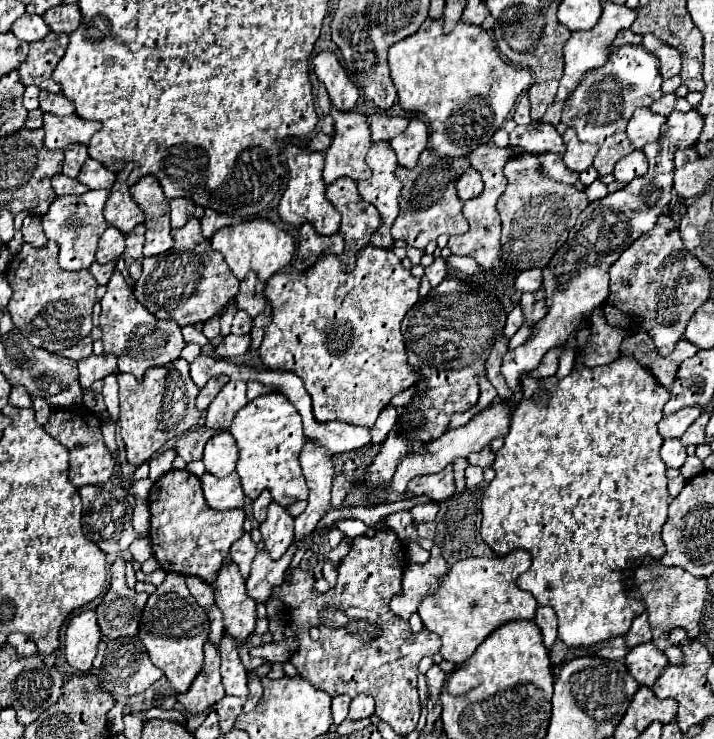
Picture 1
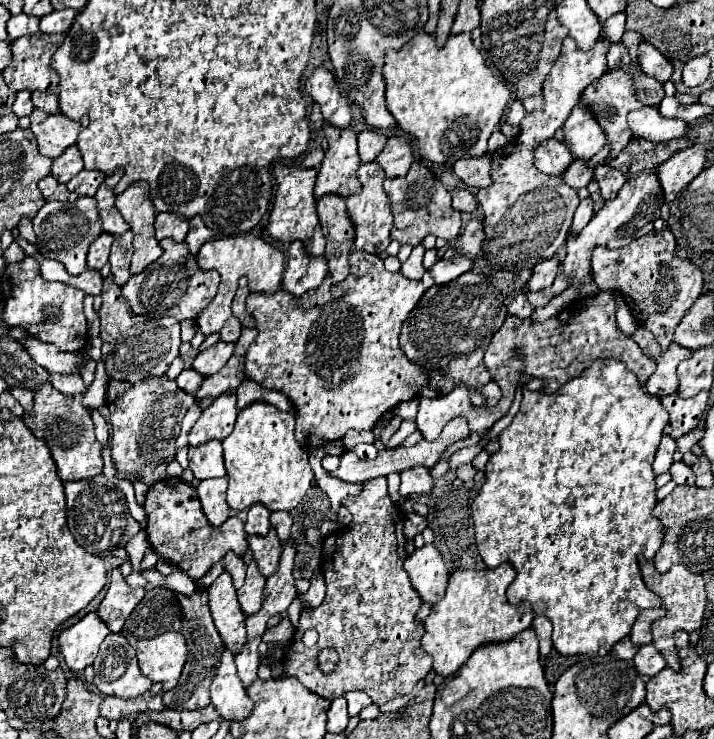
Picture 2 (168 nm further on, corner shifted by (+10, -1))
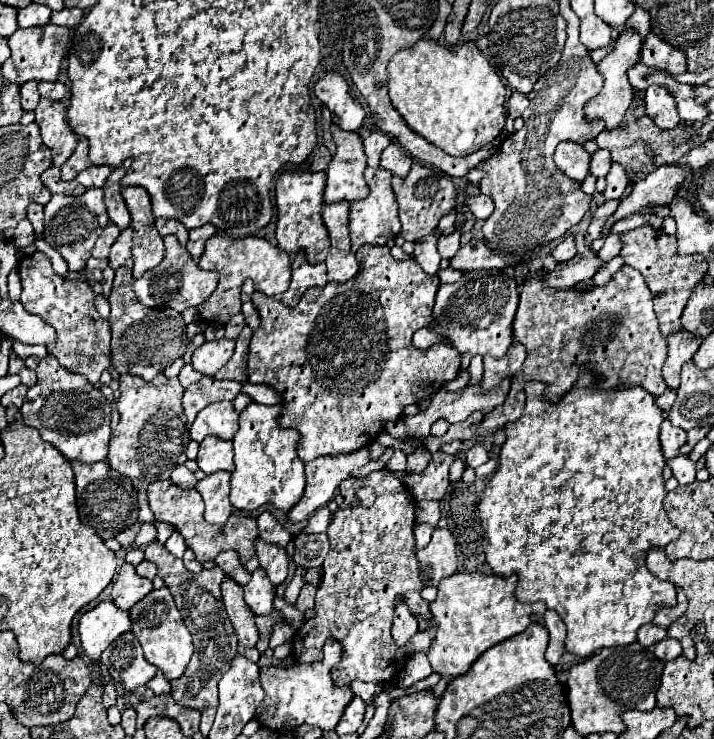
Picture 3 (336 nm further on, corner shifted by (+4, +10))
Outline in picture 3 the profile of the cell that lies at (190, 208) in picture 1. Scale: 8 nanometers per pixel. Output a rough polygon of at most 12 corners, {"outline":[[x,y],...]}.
{"outline":[[157,218],[161,236],[175,234],[179,242],[187,242],[189,230],[175,218]]}

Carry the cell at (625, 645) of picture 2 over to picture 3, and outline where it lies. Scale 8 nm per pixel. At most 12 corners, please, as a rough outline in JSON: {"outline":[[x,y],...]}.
{"outline":[[645,624],[637,632],[641,646],[667,638],[667,628]]}

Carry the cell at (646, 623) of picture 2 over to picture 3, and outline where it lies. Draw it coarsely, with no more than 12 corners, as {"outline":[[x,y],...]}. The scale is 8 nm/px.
{"outline":[[677,590],[677,604],[661,608],[653,616],[653,624],[669,626],[687,608],[687,598]]}

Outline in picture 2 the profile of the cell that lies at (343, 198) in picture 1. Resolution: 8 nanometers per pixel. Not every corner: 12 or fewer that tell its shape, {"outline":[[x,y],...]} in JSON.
{"outline":[[325,195],[317,215],[333,283],[349,275],[353,223],[345,199]]}

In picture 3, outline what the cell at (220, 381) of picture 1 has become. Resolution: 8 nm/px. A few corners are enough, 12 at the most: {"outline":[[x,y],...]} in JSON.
{"outline":[[245,326],[235,354],[215,374],[217,380],[247,380],[247,352],[253,330]]}

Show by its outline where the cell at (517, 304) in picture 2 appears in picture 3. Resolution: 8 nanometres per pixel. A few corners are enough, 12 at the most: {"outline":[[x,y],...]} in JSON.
{"outline":[[575,234],[577,256],[545,274],[551,288],[573,288],[589,280],[601,262]]}

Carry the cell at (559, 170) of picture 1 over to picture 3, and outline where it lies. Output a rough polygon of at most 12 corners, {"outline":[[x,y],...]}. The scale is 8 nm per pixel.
{"outline":[[607,150],[591,154],[589,174],[607,176],[611,156]]}

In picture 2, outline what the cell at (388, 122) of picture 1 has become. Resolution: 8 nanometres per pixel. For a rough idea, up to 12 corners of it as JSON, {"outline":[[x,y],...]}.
{"outline":[[381,131],[359,133],[359,157],[369,163],[383,151],[387,137]]}

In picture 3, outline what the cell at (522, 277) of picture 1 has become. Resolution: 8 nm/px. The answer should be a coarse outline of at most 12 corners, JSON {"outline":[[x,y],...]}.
{"outline":[[573,236],[555,246],[551,256],[563,264],[575,256]]}

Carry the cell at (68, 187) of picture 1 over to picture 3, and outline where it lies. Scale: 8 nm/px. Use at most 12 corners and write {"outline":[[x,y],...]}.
{"outline":[[57,166],[41,174],[51,194],[79,196],[85,188],[71,180],[63,182]]}

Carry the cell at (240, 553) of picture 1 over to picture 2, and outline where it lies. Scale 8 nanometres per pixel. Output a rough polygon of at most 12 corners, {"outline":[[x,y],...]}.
{"outline":[[227,553],[225,571],[239,589],[245,579],[245,563],[239,555]]}

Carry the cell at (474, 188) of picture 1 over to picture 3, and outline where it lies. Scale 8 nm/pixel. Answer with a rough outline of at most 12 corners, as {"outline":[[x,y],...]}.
{"outline":[[465,196],[469,212],[487,220],[493,212],[489,196]]}

